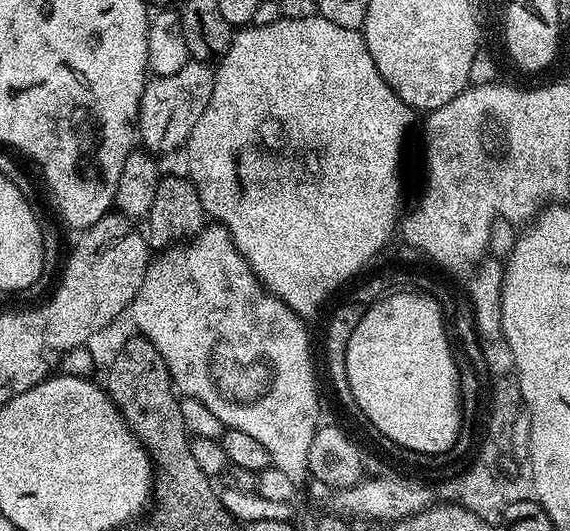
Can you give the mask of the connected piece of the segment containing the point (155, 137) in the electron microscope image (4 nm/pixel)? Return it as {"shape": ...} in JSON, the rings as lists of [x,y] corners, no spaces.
{"shape":[[[190,59],[183,71],[175,71],[175,75],[146,80],[135,122],[140,144],[142,141],[145,144],[142,146],[154,155],[173,153],[176,149],[178,152],[188,141],[191,131],[195,131],[195,123],[199,123],[203,111],[207,111],[211,91],[215,91],[215,69],[204,61]]]}

